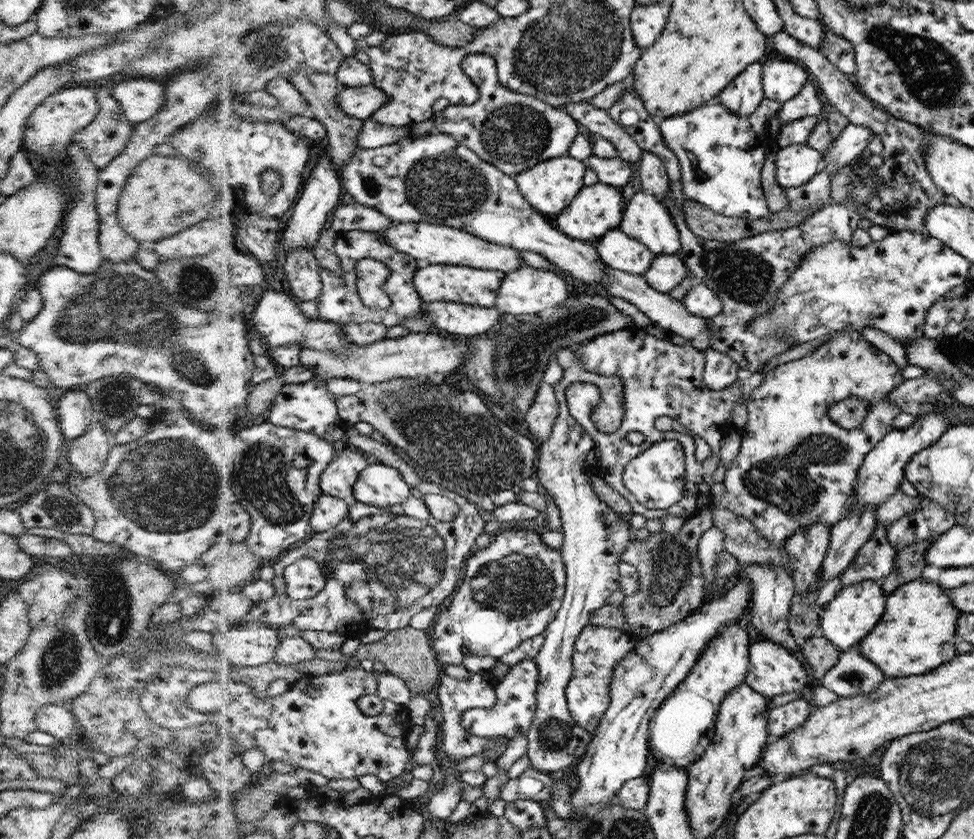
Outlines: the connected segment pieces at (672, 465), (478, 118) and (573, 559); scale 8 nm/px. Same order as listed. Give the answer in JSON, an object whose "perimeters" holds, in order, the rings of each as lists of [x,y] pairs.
{"perimeters":[[[[677,440],[661,441],[642,452],[627,464],[623,472],[623,483],[645,508],[666,509],[677,504],[684,495],[685,455],[684,446]]],[[[471,54],[464,61],[464,72],[470,81],[479,85],[480,96],[474,104],[456,104],[448,107],[434,117],[438,131],[448,132],[464,143],[481,160],[492,164],[507,175],[518,175],[545,161],[568,154],[572,141],[576,138],[578,124],[575,117],[568,116],[566,110],[553,107],[535,96],[517,93],[499,83],[494,59],[487,54]]],[[[582,343],[556,350],[557,363],[564,370],[564,377],[553,387],[559,403],[559,418],[554,420],[550,439],[541,444],[540,464],[537,477],[542,487],[555,499],[561,513],[561,532],[564,542],[558,549],[563,554],[566,565],[567,582],[563,604],[554,622],[543,632],[544,642],[535,657],[539,667],[538,706],[532,726],[526,732],[528,739],[527,755],[532,768],[555,776],[562,770],[573,769],[591,744],[594,733],[584,729],[572,718],[566,704],[566,684],[572,676],[573,647],[576,639],[588,624],[592,612],[606,605],[606,598],[618,588],[620,573],[618,563],[623,560],[624,549],[630,540],[630,526],[622,520],[622,515],[613,512],[600,501],[592,488],[586,461],[587,454],[594,449],[595,442],[583,426],[571,416],[568,406],[568,388],[575,383],[594,384],[600,392],[600,401],[592,410],[590,419],[600,432],[612,433],[620,426],[623,418],[624,392],[618,378],[607,378],[591,374],[583,368],[576,356],[576,349]]]]}

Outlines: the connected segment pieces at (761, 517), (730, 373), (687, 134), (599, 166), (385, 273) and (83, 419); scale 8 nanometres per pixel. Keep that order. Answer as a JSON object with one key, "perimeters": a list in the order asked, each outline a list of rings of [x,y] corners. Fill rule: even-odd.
{"perimeters":[[[[834,331],[826,343],[802,359],[768,371],[763,382],[745,400],[748,420],[740,432],[742,445],[725,472],[723,483],[726,491],[724,496],[718,498],[716,505],[752,521],[763,538],[776,548],[784,548],[791,536],[808,530],[816,522],[824,522],[831,529],[844,519],[857,502],[855,483],[867,455],[879,445],[880,440],[894,431],[892,419],[901,411],[890,402],[889,396],[904,381],[903,372],[890,356],[864,339],[859,331]],[[851,397],[863,399],[870,408],[860,428],[846,430],[830,420],[828,408]]],[[[706,349],[706,370],[703,372],[703,382],[712,391],[728,389],[741,377],[738,364],[730,359],[730,356],[722,354],[714,349]]],[[[764,97],[760,106],[752,114],[742,117],[730,111],[724,103],[710,102],[702,107],[695,108],[692,112],[668,117],[659,120],[660,133],[666,146],[674,151],[678,157],[680,182],[682,182],[682,194],[686,199],[700,202],[718,215],[758,219],[770,217],[772,210],[764,196],[763,188],[760,188],[760,168],[767,158],[764,148],[774,142],[770,138],[770,118],[782,108],[782,103],[777,100]]],[[[590,155],[590,157],[583,161],[583,164],[586,168],[590,168],[598,174],[600,183],[609,184],[613,187],[622,188],[634,176],[631,167],[618,157],[600,158]]],[[[364,258],[358,264],[360,295],[364,303],[373,309],[387,309],[393,304],[386,283],[392,275],[392,268],[386,262],[376,258]]],[[[68,391],[60,398],[57,410],[62,435],[70,441],[85,434],[94,422],[94,413],[88,394],[85,391]]]]}

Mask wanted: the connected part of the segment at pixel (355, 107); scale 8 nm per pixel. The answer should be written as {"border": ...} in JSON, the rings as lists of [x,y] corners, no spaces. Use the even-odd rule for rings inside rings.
{"border":[[[376,83],[361,87],[348,87],[340,91],[340,107],[348,115],[365,121],[376,114],[380,108],[387,106],[390,95]]]}

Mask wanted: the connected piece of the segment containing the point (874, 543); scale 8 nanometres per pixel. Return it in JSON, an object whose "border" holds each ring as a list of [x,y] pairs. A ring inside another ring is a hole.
{"border":[[[880,523],[875,527],[872,536],[866,544],[856,552],[854,560],[844,569],[842,587],[862,582],[863,580],[877,580],[888,576],[894,570],[896,548],[888,540],[886,525]]]}

